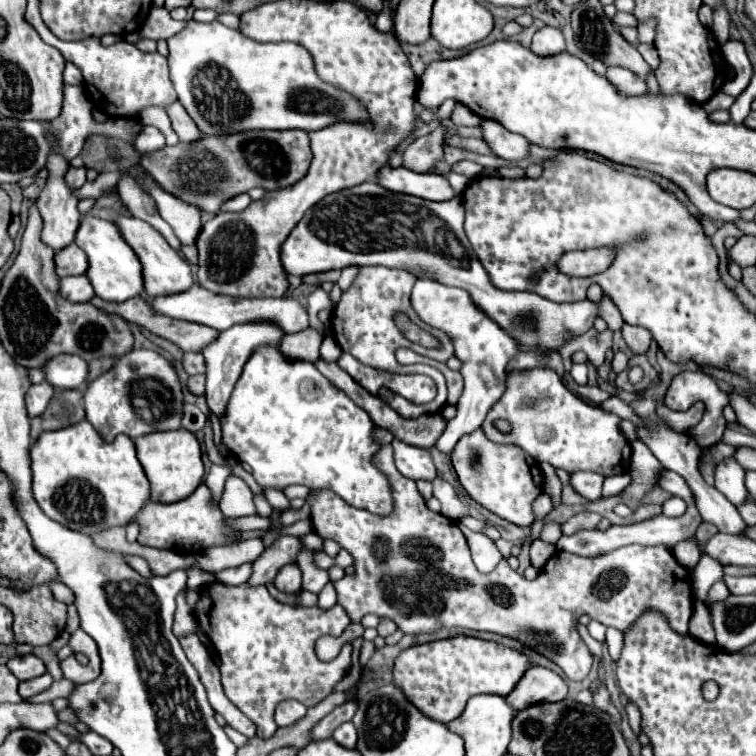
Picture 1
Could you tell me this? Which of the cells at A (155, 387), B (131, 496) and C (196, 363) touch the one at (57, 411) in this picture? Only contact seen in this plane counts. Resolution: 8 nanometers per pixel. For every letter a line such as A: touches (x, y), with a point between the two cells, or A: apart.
A: touches (83, 403)
B: touches (61, 428)
C: apart

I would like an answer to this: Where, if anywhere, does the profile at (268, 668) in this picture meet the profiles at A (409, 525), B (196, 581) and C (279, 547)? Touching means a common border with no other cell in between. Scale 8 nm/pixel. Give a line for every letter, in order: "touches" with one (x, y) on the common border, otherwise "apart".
A: touches (345, 611)
B: touches (207, 585)
C: touches (255, 586)

